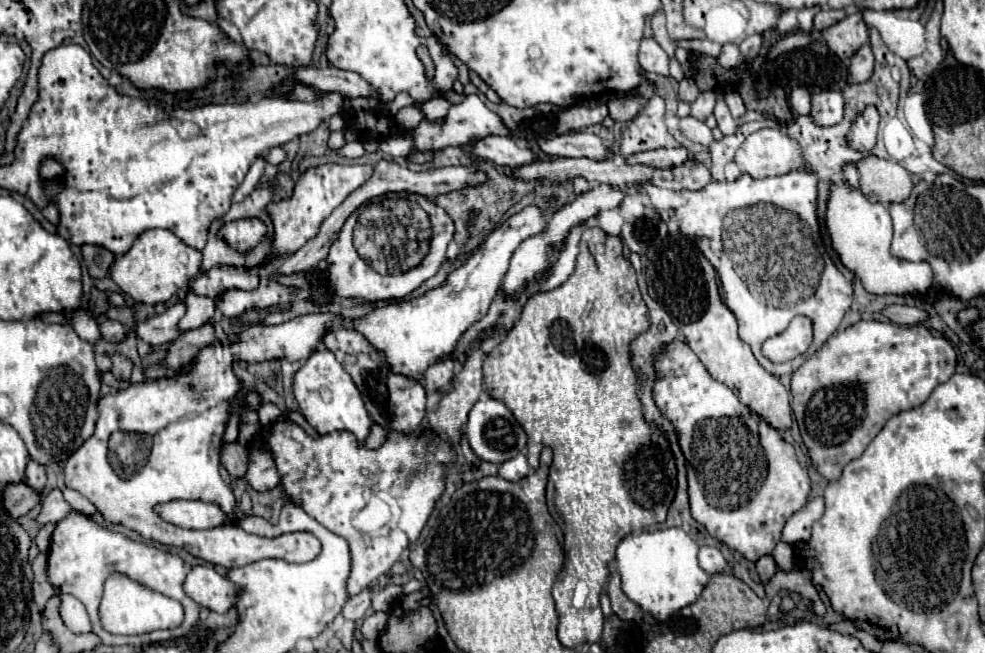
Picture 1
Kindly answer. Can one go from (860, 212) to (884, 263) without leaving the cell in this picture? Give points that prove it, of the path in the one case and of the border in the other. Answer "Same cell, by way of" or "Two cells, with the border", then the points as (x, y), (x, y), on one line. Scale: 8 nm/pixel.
Same cell, by way of (882, 251)

